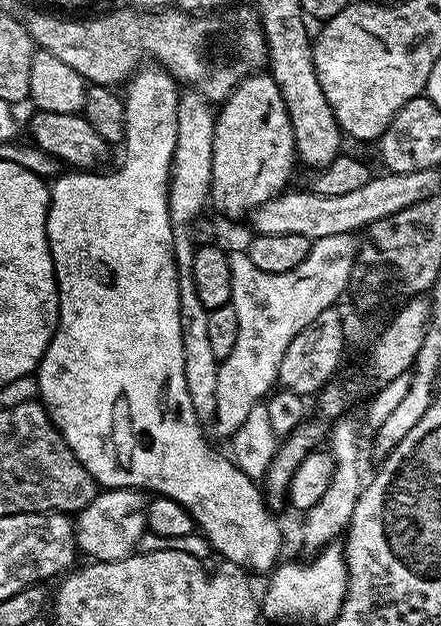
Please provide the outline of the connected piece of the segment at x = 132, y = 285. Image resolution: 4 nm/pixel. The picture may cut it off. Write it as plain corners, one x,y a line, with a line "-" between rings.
145,65
128,80
124,88
125,122
127,138
124,140
125,160
118,171
110,175
101,173
69,173
58,174
49,187
49,212
47,213
47,241
51,261
57,278
59,293
59,321
57,332
53,334
51,345
47,345
47,353
43,353
41,364
37,366
35,378
40,402
49,413
49,420
57,426
57,431
67,441
71,453
91,473
91,477
102,488
132,487
142,493
162,495
171,501
179,501
183,509
191,513
194,524
200,534
205,536
210,548
222,555
226,564
240,567
246,573
265,571
269,573
278,566
277,554
281,551
281,527
269,516
270,504
263,494
262,488
252,479
248,479
228,454
220,455
207,440
201,436
202,420
197,418
191,405
191,393
187,393
187,377
183,377
183,333
179,321
179,285
177,284
177,262
173,256
173,223
169,219
169,173
173,169
175,141
179,137
179,121
177,120
177,100
179,84
164,67

